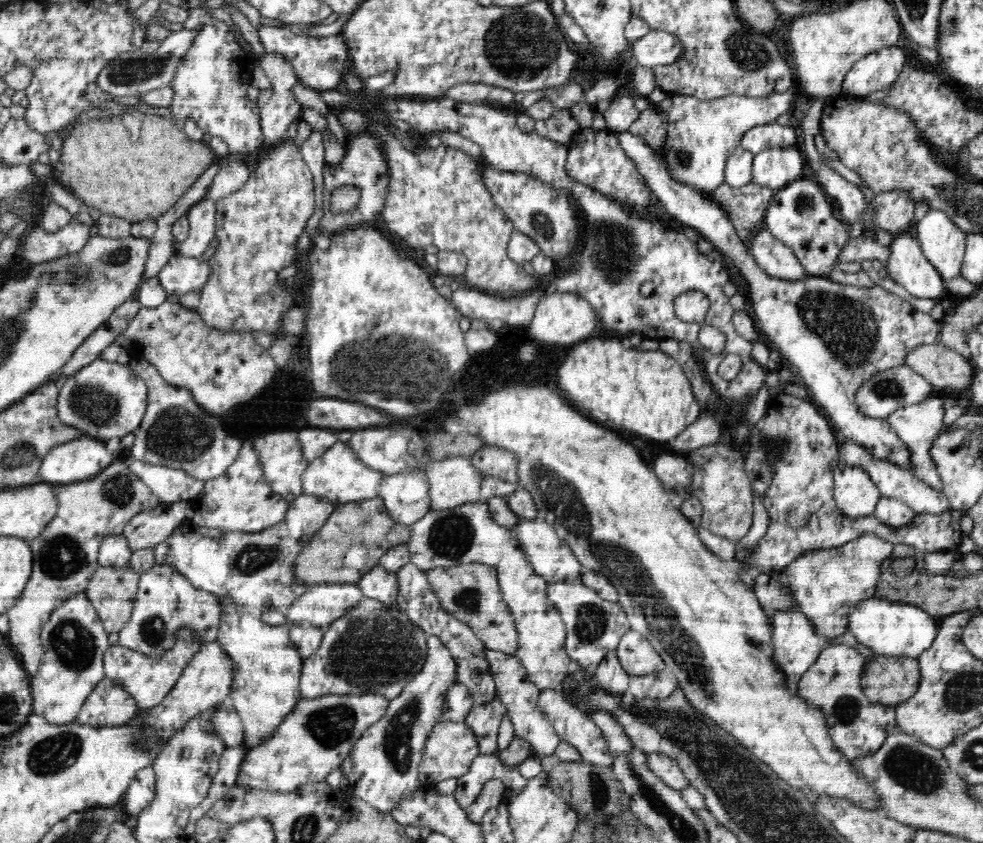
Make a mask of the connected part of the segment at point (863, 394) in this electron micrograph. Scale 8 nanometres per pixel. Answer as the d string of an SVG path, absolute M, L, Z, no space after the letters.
M906 365L877 372L871 379L862 383L855 394L861 411L872 418L887 419L896 409L918 404L932 396L934 387L920 375L910 373Z

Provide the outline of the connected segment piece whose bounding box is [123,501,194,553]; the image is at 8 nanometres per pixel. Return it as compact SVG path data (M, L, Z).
M160 502L154 510L135 514L123 528L131 552L154 548L164 542L187 518L192 517L193 502Z

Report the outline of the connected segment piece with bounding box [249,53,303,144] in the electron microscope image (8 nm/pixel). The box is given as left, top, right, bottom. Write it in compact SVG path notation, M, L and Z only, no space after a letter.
M267 53L258 60L249 60L249 64L262 68L272 83L272 97L260 108L260 126L264 133L263 144L276 144L286 138L288 126L301 118L303 106L296 101L296 96L291 90L299 81L292 65L281 54Z

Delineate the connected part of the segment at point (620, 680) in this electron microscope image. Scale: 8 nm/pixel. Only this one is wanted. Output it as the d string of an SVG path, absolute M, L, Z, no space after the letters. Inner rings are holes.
M616 650L606 653L602 662L593 669L592 680L608 693L624 694L629 690L630 675L622 667Z

